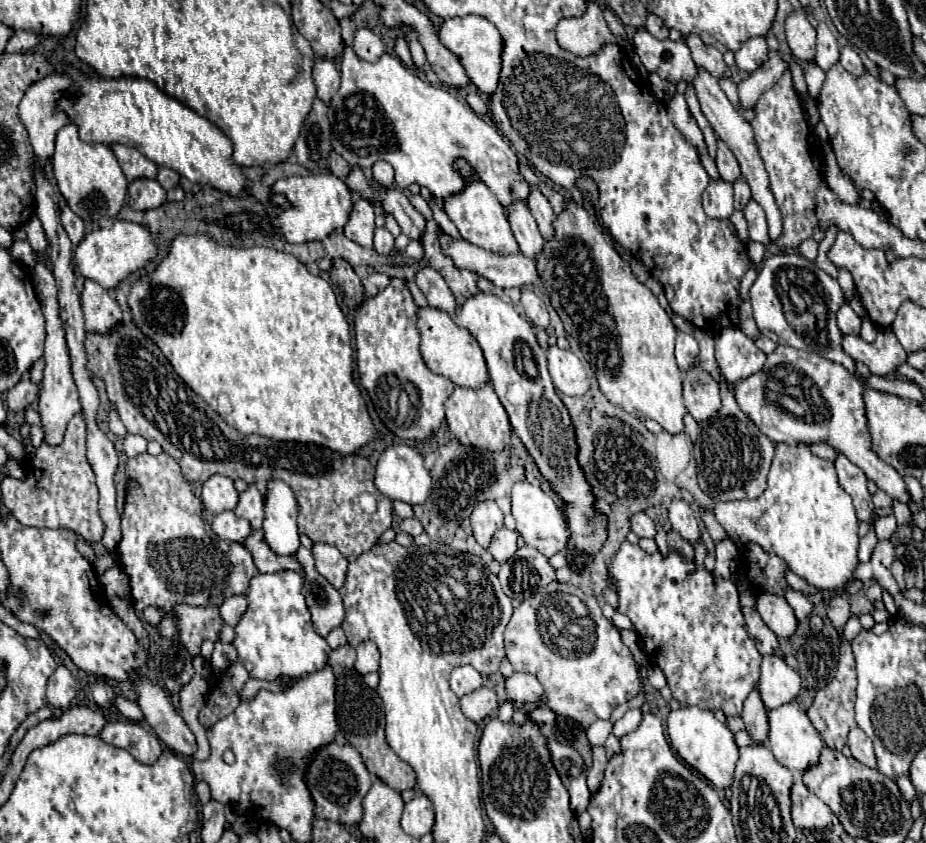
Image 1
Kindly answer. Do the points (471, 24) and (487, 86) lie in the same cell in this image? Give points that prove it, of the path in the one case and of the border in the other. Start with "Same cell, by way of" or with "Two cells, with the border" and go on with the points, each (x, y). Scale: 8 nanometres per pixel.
Same cell, by way of (480, 55), (491, 75)

